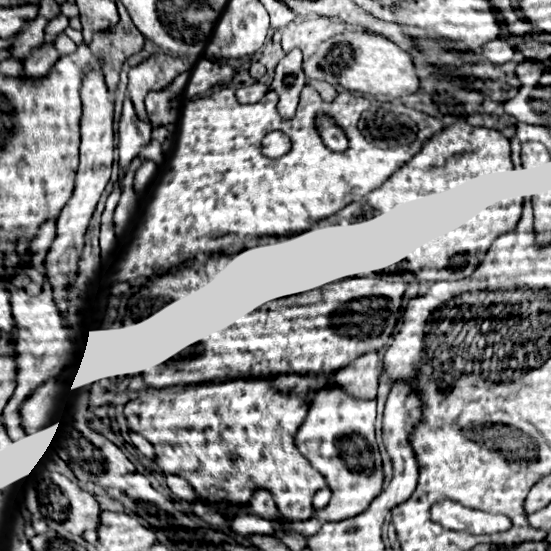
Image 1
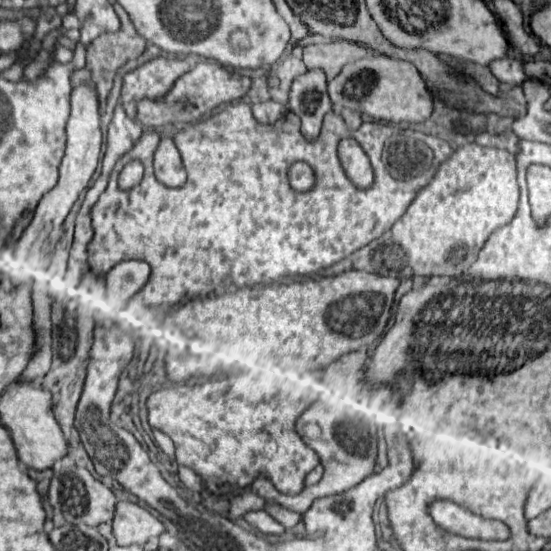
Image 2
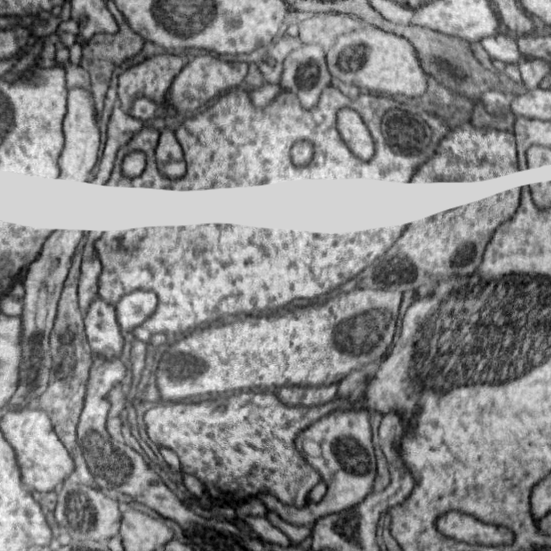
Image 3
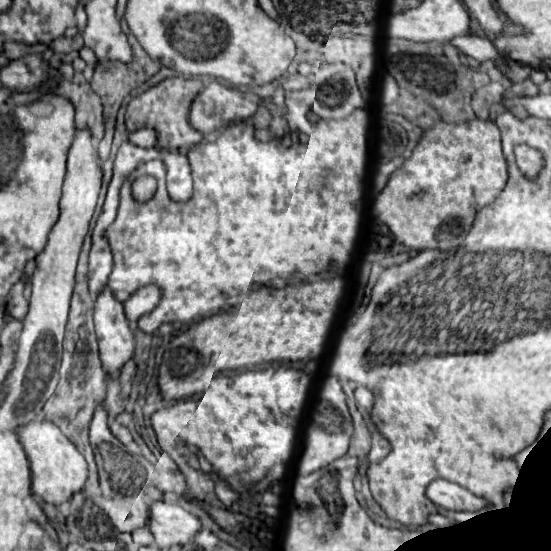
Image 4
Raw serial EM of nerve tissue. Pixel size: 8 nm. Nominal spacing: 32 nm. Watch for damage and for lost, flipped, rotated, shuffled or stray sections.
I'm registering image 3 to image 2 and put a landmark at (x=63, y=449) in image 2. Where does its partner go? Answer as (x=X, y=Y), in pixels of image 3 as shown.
(x=65, y=466)

